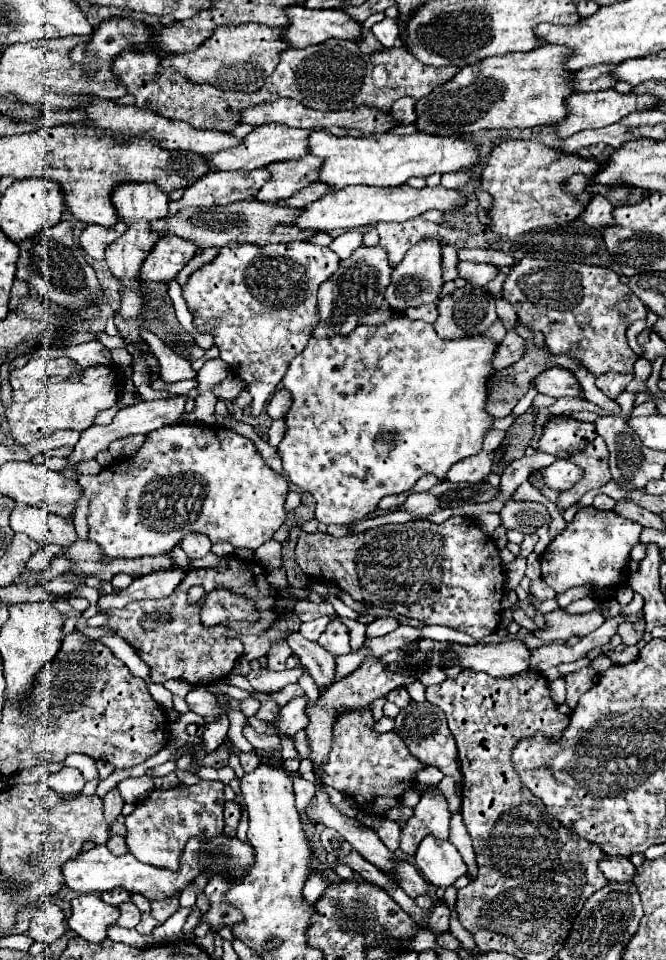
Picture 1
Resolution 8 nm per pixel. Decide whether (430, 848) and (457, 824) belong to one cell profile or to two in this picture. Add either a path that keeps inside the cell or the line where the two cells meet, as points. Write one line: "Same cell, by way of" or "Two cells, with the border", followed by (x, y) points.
Two cells, with the border (449, 839), (459, 849), (459, 852), (462, 854), (463, 860), (467, 865), (466, 874)

